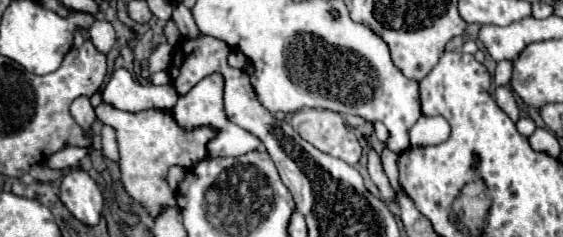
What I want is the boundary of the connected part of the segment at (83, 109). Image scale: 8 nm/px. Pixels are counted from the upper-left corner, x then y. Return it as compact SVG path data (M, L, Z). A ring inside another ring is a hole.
M86 96L82 98L76 98L70 106L70 112L72 112L72 118L74 122L82 128L82 132L92 138L92 122L96 120L96 114L94 114L94 108L90 106L90 100Z

